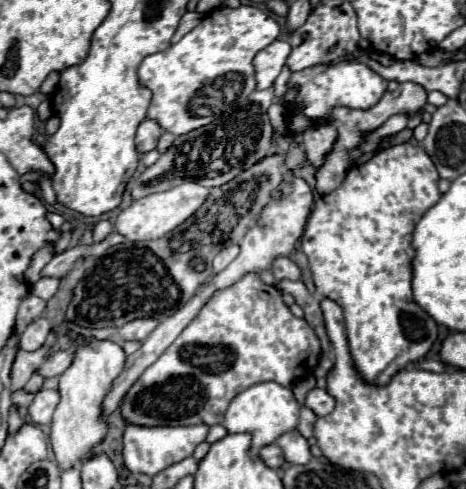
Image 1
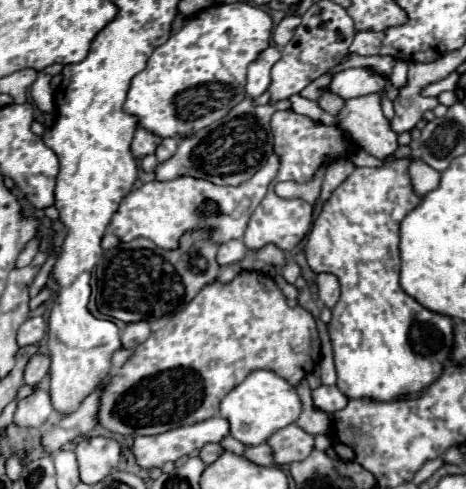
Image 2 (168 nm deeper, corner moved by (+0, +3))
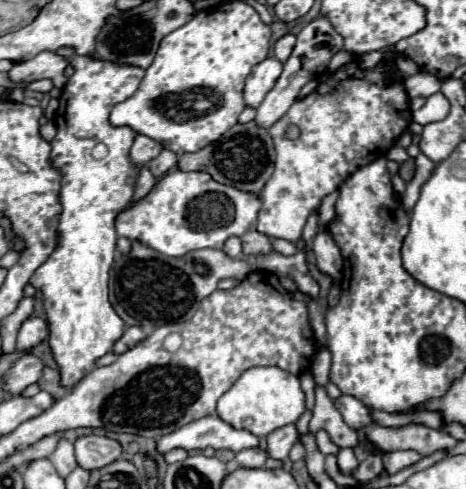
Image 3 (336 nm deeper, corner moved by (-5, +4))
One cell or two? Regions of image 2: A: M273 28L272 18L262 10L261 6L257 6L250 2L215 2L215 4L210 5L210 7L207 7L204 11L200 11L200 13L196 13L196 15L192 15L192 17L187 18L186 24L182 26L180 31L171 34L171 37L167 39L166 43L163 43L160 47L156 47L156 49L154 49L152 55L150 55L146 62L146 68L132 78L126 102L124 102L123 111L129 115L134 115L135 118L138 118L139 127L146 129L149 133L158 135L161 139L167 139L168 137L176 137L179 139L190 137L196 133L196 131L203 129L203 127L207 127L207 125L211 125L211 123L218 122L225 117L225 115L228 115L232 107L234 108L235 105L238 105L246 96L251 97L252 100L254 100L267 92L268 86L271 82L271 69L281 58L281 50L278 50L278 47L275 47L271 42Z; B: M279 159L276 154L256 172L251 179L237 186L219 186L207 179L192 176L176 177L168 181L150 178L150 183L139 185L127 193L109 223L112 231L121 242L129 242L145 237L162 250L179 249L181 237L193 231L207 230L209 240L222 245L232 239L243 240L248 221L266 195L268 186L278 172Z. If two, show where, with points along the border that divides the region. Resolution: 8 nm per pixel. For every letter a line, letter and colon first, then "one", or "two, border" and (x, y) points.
A: two, border (271, 45), (246, 68), (246, 82), (244, 85), (246, 95)
B: one

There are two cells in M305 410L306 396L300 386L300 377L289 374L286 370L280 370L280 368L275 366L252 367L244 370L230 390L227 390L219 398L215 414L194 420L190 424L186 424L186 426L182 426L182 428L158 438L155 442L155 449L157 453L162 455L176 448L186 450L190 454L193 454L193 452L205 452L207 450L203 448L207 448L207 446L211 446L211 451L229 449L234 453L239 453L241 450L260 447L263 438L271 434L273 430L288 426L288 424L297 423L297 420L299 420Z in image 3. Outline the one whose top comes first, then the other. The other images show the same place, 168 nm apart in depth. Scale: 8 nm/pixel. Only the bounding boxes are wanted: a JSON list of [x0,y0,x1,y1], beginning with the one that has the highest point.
[[216,366,306,440],[155,414,261,454]]

